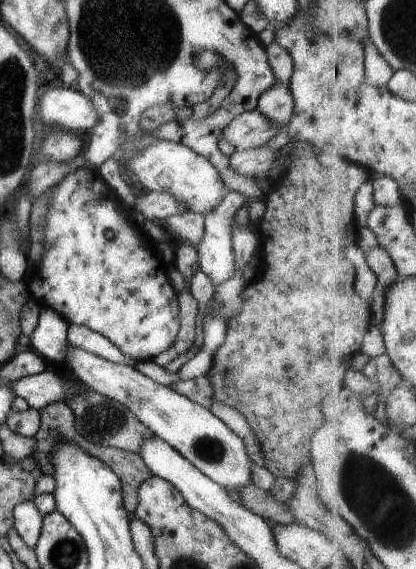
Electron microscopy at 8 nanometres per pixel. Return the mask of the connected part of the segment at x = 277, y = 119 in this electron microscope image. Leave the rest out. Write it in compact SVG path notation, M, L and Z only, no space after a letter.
M273 83L260 93L254 108L272 122L285 127L290 120L292 107L293 98L288 86Z

